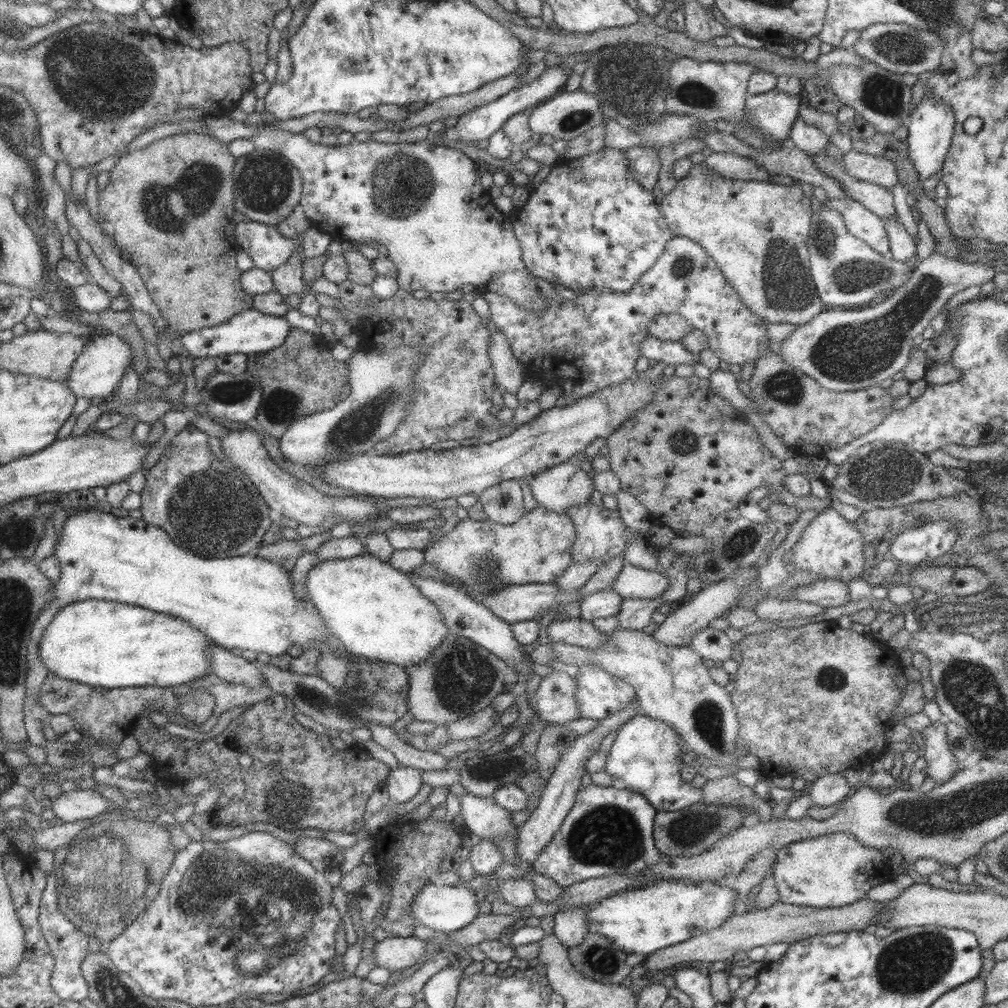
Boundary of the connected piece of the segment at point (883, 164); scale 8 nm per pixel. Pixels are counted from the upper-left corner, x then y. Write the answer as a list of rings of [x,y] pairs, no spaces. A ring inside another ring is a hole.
[[[853,151],[843,154],[841,165],[845,174],[855,180],[879,186],[887,191],[897,183],[897,170],[891,160]]]

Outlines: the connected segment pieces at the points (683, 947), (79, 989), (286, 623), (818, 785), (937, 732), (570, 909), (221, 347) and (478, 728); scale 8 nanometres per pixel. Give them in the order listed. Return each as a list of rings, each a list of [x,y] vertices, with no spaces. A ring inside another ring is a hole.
[[[859,899],[845,906],[834,908],[813,908],[805,905],[789,904],[777,901],[767,909],[755,909],[750,912],[735,912],[721,926],[708,930],[699,936],[693,936],[683,942],[656,950],[647,954],[647,960],[641,960],[651,970],[655,968],[669,972],[669,967],[683,964],[685,961],[699,960],[711,962],[714,966],[726,966],[737,952],[746,952],[759,946],[768,946],[777,942],[793,944],[817,934],[824,935],[848,930],[870,932],[877,926],[877,915],[883,911],[884,902]]]
[[[51,871],[46,876],[46,883],[42,890],[40,898],[40,906],[38,910],[38,923],[43,938],[46,940],[47,946],[54,958],[54,967],[50,976],[50,985],[53,992],[61,998],[61,1000],[71,1000],[80,1002],[88,995],[87,983],[83,980],[80,973],[81,959],[88,953],[87,937],[85,933],[77,930],[69,919],[65,918],[59,910],[57,910],[57,877],[56,872]]]
[[[97,507],[71,514],[60,534],[57,534],[53,555],[57,557],[61,569],[57,582],[53,583],[58,608],[89,598],[140,606],[180,618],[225,649],[250,650],[269,657],[287,654],[289,645],[297,645],[305,651],[310,649],[311,641],[325,644],[330,635],[311,599],[306,595],[304,601],[300,601],[295,596],[291,577],[281,563],[255,556],[254,553],[227,558],[201,558],[177,546],[161,527],[150,525],[142,518],[117,517],[103,513]]]
[[[825,774],[813,782],[807,794],[812,804],[818,807],[831,806],[845,799],[852,792],[847,780],[841,774]]]
[[[930,722],[920,733],[924,742],[923,758],[927,763],[926,776],[933,778],[936,785],[946,782],[955,776],[958,764],[946,741],[946,722]]]
[[[586,905],[563,906],[554,915],[552,933],[565,948],[577,946],[588,933],[585,913],[587,913]]]
[[[253,308],[234,314],[227,322],[217,326],[187,331],[180,336],[180,348],[189,356],[197,359],[206,356],[220,358],[224,355],[241,354],[257,355],[277,348],[292,328],[284,316],[263,314]]]
[[[483,708],[475,714],[471,714],[454,720],[446,724],[445,728],[448,730],[450,740],[467,740],[467,738],[477,738],[483,732],[487,732],[491,726],[495,726],[499,718],[498,714],[493,712],[493,708]]]

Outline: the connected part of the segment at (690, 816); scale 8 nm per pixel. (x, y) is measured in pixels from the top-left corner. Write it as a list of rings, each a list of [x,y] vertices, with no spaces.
[[[696,803],[679,811],[656,811],[652,835],[656,849],[663,855],[695,856],[709,850],[719,838],[742,825],[743,818],[749,815],[741,806]]]

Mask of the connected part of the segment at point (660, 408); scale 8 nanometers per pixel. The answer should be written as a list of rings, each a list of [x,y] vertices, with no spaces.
[[[695,374],[687,378],[682,378],[677,375],[660,377],[658,384],[654,386],[654,395],[650,398],[650,401],[647,404],[644,404],[637,412],[634,412],[634,414],[625,420],[623,425],[621,425],[615,433],[607,438],[606,446],[609,448],[609,466],[615,473],[615,476],[619,479],[620,490],[632,494],[641,504],[643,504],[648,514],[653,514],[653,516],[669,516],[669,518],[675,520],[677,524],[681,522],[681,524],[683,524],[683,526],[681,526],[681,532],[677,532],[675,531],[675,528],[673,528],[675,536],[688,537],[701,535],[701,530],[703,530],[706,525],[711,525],[718,514],[721,514],[721,512],[725,512],[726,510],[731,510],[731,508],[736,508],[739,502],[747,498],[748,492],[751,489],[760,486],[764,486],[769,492],[777,494],[777,496],[779,496],[779,502],[793,506],[799,511],[823,510],[830,506],[833,498],[832,496],[823,498],[815,497],[810,494],[797,498],[787,491],[784,486],[782,486],[782,480],[786,475],[786,472],[782,467],[782,461],[777,457],[773,457],[771,453],[768,452],[768,448],[759,439],[755,428],[746,423],[744,413],[733,408],[730,404],[727,404],[722,398],[719,398],[712,390],[710,390],[708,379],[699,378]]]

